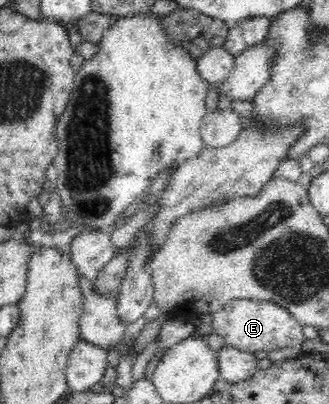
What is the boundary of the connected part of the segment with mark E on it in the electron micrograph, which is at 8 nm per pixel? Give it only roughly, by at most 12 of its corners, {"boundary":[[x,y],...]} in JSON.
{"boundary":[[232,299],[212,315],[225,345],[302,348],[300,324],[272,302]]}

